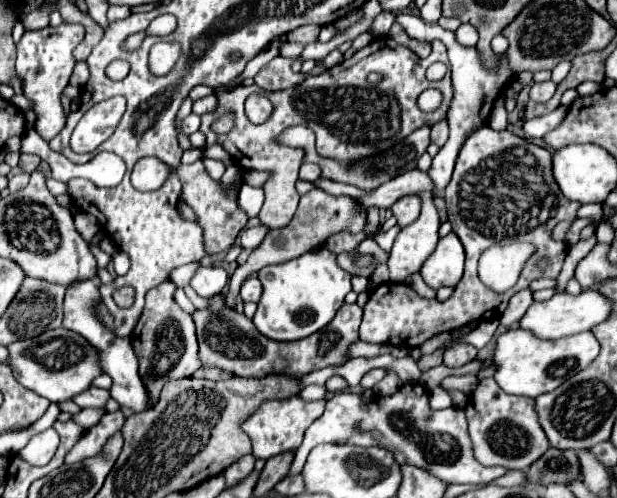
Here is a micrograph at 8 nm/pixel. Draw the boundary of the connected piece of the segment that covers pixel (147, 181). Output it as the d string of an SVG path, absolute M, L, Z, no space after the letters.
M155 157L141 159L131 173L131 181L139 191L159 189L163 179L167 179L167 167L163 167L163 163L159 163L159 159Z

